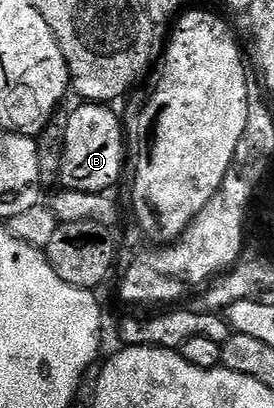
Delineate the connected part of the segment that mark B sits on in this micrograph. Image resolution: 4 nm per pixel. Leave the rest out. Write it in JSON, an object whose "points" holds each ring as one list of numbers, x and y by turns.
{"points":[[79,103,67,117,65,153,59,185,86,193,107,193,123,173,123,125,114,108,103,103]]}

